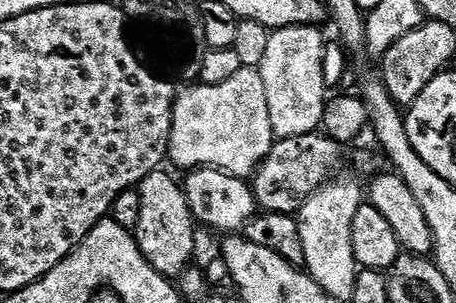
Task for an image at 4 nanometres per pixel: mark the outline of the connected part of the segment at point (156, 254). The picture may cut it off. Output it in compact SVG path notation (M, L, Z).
M162 168L153 170L148 176L144 176L142 182L138 183L136 189L140 196L140 220L132 233L134 239L138 241L140 252L148 260L148 264L152 264L152 268L156 268L158 274L163 274L166 278L174 280L185 274L191 265L190 257L194 254L194 229L196 229L196 223L192 212L188 208L186 192L180 185L179 179L177 182L172 175L165 174L164 171L165 169Z

